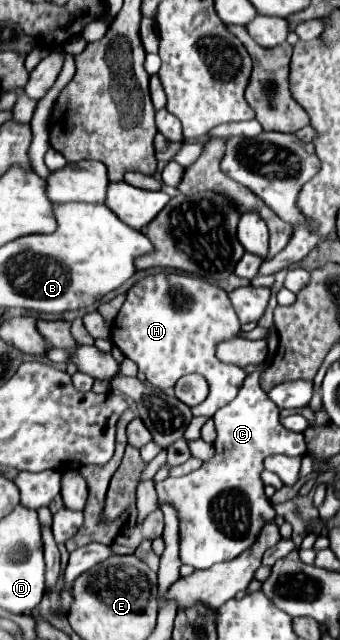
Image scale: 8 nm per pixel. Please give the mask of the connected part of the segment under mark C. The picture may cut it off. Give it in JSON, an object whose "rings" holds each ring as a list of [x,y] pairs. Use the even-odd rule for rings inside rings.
{"rings":[[[252,372],[238,396],[214,414],[216,440],[214,456],[208,466],[180,476],[156,482],[158,506],[170,504],[178,514],[180,534],[180,560],[194,568],[210,568],[218,562],[232,560],[248,550],[260,528],[274,520],[276,512],[266,502],[264,482],[260,478],[264,470],[264,458],[274,454],[304,456],[306,442],[302,434],[290,432],[280,424],[280,410],[274,402],[268,402],[266,392],[258,384],[260,372]]]}

